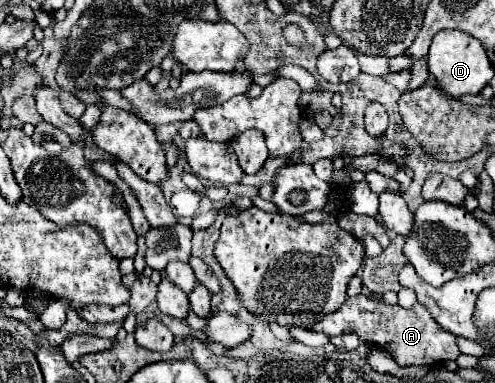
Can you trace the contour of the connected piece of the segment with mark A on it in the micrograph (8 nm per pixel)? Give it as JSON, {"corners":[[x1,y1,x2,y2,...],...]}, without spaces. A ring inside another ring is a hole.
{"corners":[[365,295,347,297,345,303,335,313,325,315,321,321,313,323,311,331,321,331,327,337,355,333,361,339,361,343,385,349,401,367,409,367,409,365,435,367,449,359,455,361,459,355,455,351,457,347,455,335,451,331,445,331,421,303,415,303,411,309,403,309,399,305,391,307,391,305,377,303],[445,345,449,347,447,351,445,351]]}

